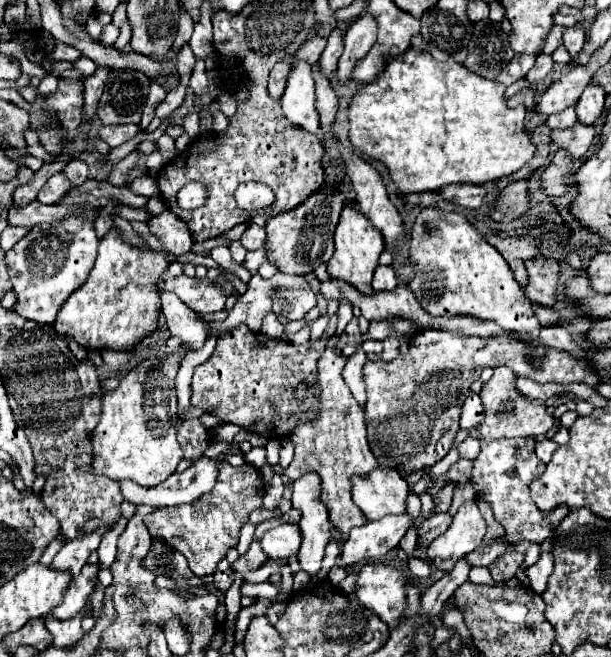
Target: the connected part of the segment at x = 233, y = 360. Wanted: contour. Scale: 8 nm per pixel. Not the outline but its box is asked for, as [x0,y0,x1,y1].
[191,316,337,440]

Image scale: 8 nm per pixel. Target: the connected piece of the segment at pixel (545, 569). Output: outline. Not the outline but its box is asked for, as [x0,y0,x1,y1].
[525,552,553,594]

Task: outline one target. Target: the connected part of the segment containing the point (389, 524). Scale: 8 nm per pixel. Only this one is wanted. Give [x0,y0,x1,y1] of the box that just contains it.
[341,512,413,566]

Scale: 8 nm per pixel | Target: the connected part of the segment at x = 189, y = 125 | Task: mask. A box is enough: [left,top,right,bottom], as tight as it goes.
[183,112,199,142]

